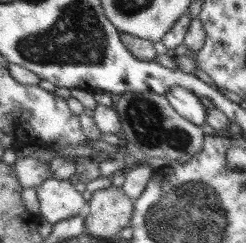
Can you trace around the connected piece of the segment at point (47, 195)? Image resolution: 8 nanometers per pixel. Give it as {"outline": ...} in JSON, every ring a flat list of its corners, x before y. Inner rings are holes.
{"outline":[[50,177,34,188,38,194,38,215,42,220,55,224,86,210,87,202,74,186,68,179]]}

